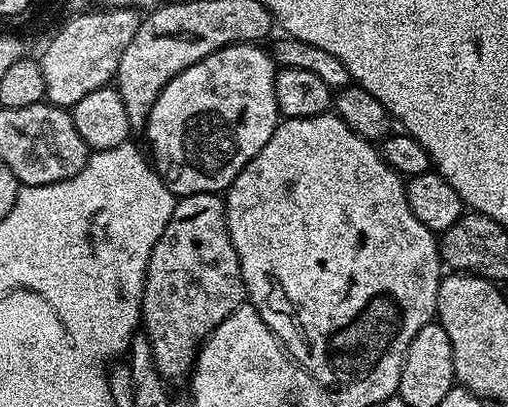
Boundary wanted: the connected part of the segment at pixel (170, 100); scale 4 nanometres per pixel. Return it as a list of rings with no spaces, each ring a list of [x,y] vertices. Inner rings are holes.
[[[230,44],[221,51],[193,62],[179,76],[173,77],[153,102],[147,115],[148,133],[155,132],[155,156],[153,167],[175,197],[193,194],[226,193],[227,187],[241,174],[241,170],[273,138],[273,130],[279,125],[280,115],[275,93],[277,65],[266,47],[250,44]]]

